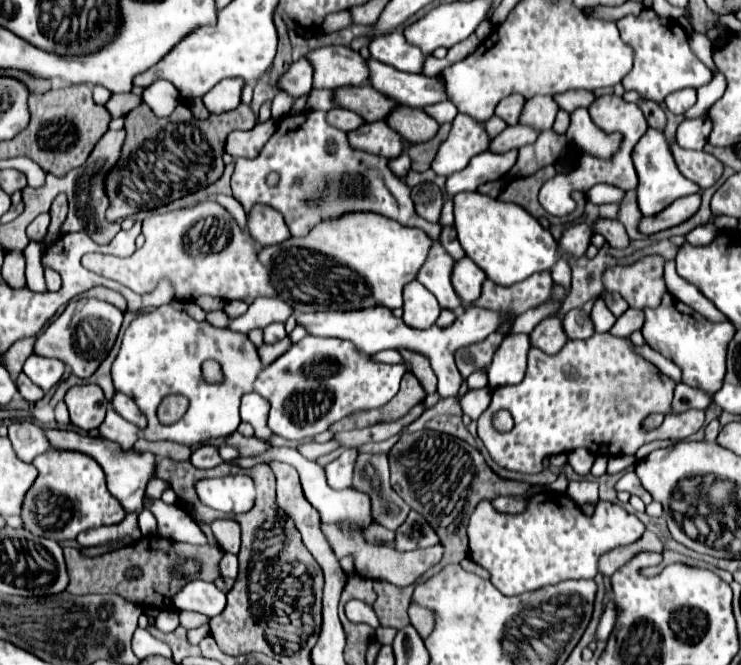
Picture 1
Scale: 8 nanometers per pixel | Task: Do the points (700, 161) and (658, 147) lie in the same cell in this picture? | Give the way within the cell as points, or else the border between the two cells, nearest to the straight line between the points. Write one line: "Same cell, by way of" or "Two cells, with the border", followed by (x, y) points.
Two cells, with the border (669, 139), (670, 148), (679, 171), (687, 179), (696, 183), (701, 190)

